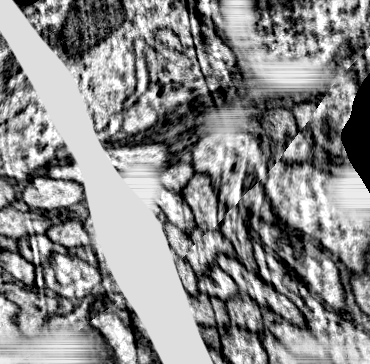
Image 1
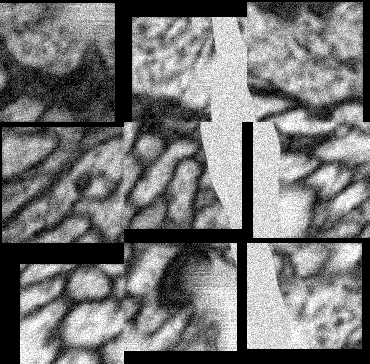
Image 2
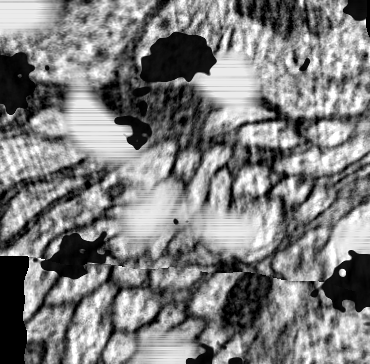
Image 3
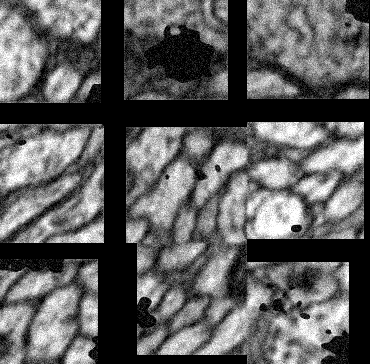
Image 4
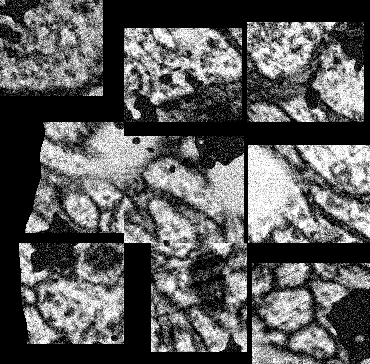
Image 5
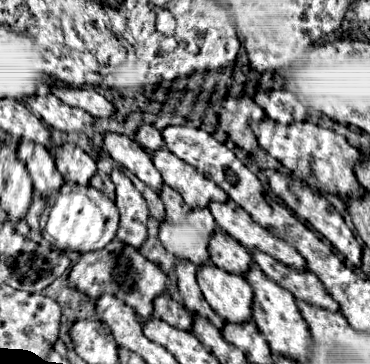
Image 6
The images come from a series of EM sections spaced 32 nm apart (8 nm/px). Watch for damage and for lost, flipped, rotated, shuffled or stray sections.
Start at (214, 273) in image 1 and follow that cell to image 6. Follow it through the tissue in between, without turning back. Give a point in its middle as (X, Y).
(201, 220)

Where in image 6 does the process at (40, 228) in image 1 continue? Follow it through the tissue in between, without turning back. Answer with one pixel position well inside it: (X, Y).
(14, 117)

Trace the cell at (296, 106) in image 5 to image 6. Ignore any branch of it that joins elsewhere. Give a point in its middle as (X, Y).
(283, 107)

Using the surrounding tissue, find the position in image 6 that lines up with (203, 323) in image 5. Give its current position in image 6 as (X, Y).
(116, 312)

